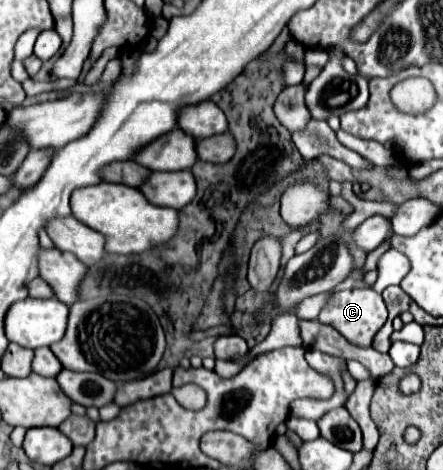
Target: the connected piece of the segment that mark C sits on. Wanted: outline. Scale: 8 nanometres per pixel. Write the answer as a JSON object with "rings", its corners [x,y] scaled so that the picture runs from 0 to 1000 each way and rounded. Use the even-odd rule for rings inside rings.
{"rings":[[[835,611],[822,615],[790,615],[790,619],[767,619],[767,623],[749,623],[740,645],[727,653],[718,683],[749,691],[758,704],[767,704],[790,730],[826,738],[840,730],[844,713],[853,709],[853,700],[867,691],[876,674],[871,649],[862,640],[862,628],[844,623]]]}

